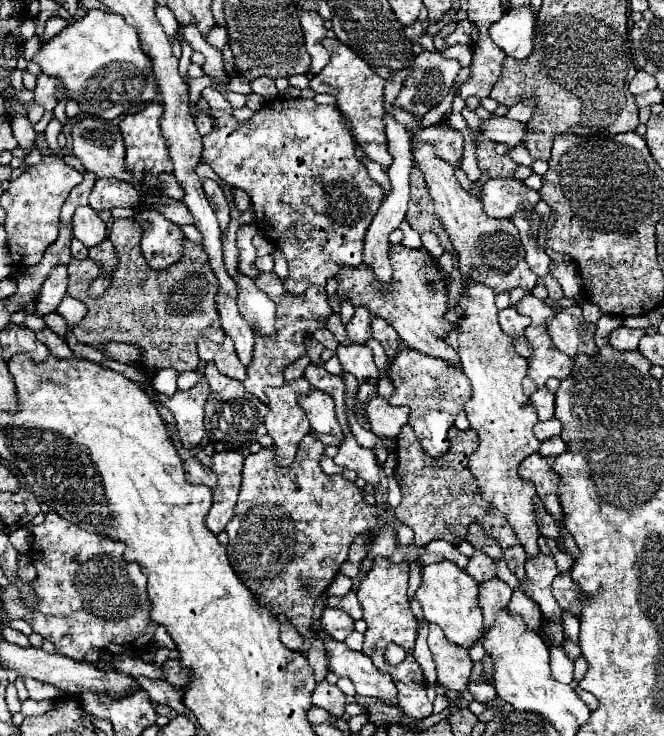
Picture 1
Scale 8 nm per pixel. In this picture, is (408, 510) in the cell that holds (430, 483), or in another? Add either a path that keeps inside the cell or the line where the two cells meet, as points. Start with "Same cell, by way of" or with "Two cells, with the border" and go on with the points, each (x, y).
Same cell, by way of (414, 494)

